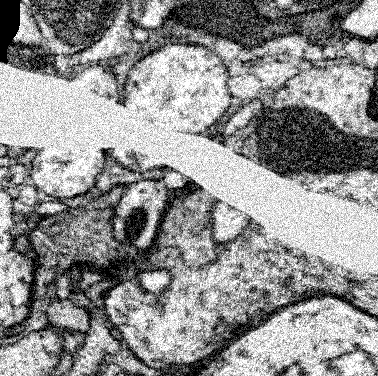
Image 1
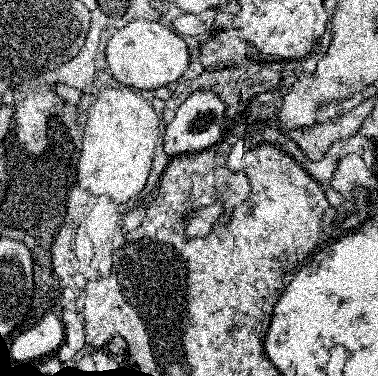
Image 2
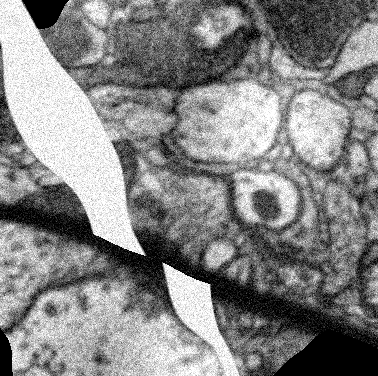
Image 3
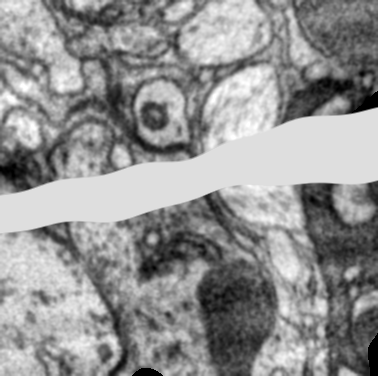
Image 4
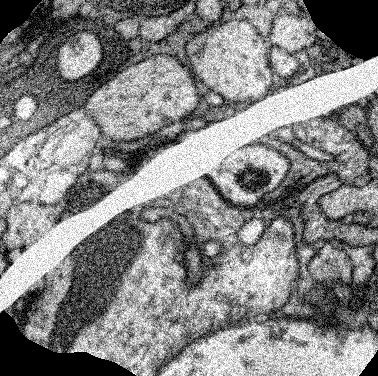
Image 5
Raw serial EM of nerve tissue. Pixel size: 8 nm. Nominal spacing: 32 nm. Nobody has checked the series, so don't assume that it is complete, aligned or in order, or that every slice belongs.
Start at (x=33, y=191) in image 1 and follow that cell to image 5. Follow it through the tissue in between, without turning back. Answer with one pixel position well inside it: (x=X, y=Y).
(x=283, y=65)

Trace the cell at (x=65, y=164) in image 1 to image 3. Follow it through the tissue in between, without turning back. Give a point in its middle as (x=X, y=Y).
(x=316, y=126)

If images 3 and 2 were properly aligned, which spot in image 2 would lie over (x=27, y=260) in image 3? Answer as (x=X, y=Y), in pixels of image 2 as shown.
(x=235, y=359)

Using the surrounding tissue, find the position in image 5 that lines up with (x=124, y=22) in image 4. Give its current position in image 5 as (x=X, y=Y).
(x=345, y=129)

